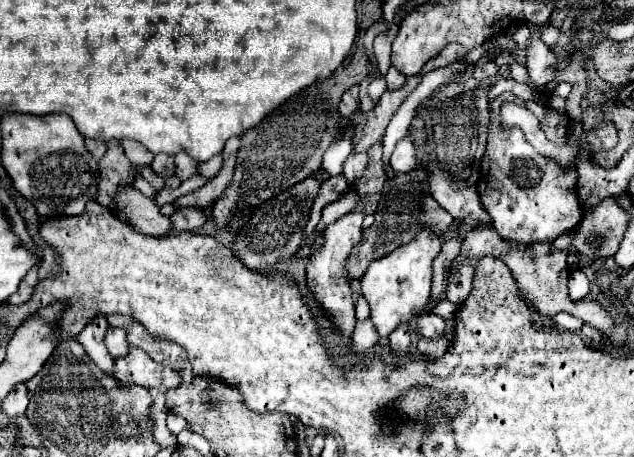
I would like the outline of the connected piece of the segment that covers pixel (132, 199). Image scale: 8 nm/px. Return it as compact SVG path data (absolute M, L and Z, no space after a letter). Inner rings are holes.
M119 185L113 195L113 207L121 211L121 215L127 219L129 225L133 225L137 231L145 235L167 235L171 229L171 221L159 213L159 207L145 197L141 191L137 191L133 185L123 187Z

